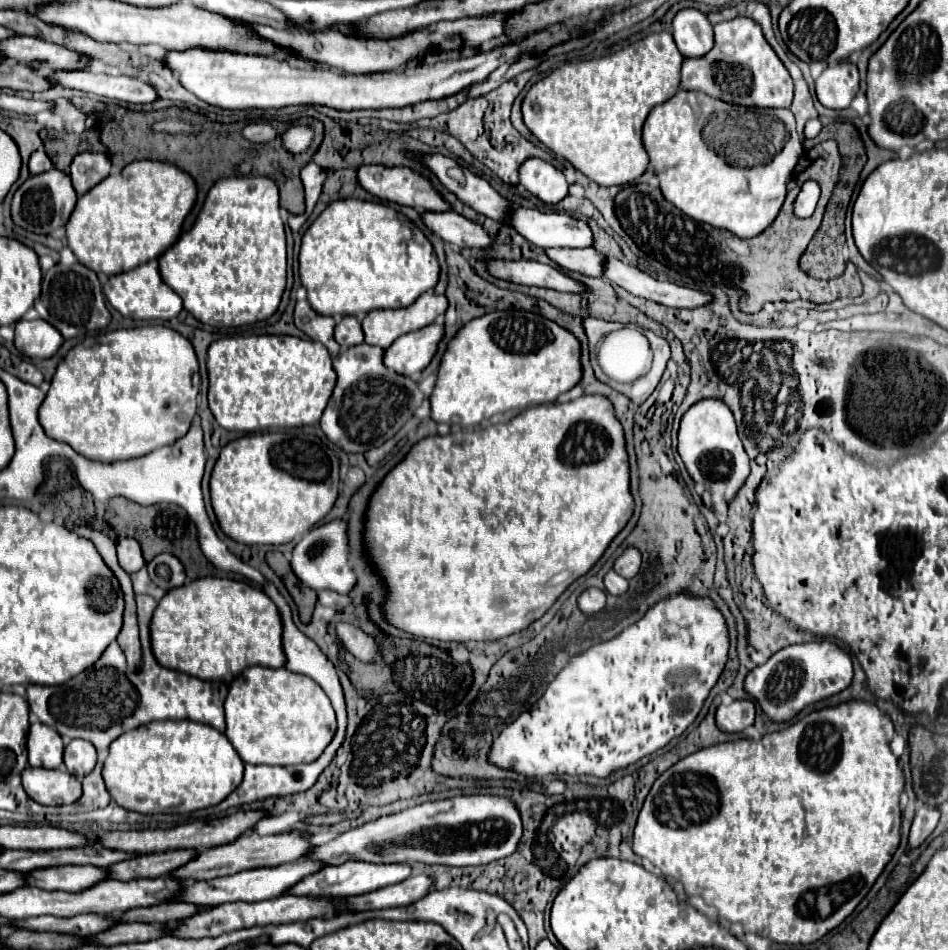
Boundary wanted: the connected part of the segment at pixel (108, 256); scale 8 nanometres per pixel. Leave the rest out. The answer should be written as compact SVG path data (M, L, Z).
M135 160L125 166L119 174L109 174L105 182L99 182L89 194L77 200L77 206L67 222L67 246L85 264L89 270L105 272L107 276L133 270L153 258L159 258L165 250L169 250L179 234L185 218L193 210L197 202L197 182L191 174L181 168L159 162L159 160Z

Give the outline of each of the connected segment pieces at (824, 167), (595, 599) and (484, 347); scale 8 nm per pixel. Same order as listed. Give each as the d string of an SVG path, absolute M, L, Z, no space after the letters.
M827 140L811 150L805 150L795 168L795 178L799 182L815 180L821 186L821 200L817 204L817 210L811 218L805 220L793 214L793 202L801 188L797 186L793 192L789 192L785 206L777 216L777 222L773 222L773 226L765 230L765 234L759 234L757 238L749 240L737 240L727 230L693 220L691 216L677 210L671 202L667 202L659 188L653 188L645 182L623 188L615 198L615 210L621 220L621 226L643 252L655 256L659 262L685 276L699 276L699 270L717 274L723 280L723 284L741 290L741 310L747 314L755 314L763 308L763 304L777 300L809 300L815 304L827 304L839 298L857 298L863 294L861 278L855 266L851 266L843 276L833 280L815 280L809 274L805 274L799 266L799 260L807 250L807 244L821 226L827 202L839 180L839 170L841 154L835 140Z
M589 588L589 590L585 590L579 598L577 598L577 602L579 602L579 608L581 608L581 612L583 614L597 614L597 612L601 612L603 608L605 608L605 592L603 590L599 590L599 588Z
M497 310L493 314L475 318L473 322L469 322L469 326L463 326L463 330L457 332L457 338L449 342L449 348L437 372L435 390L429 398L431 418L435 422L457 424L457 426L479 424L481 420L491 418L497 412L525 408L531 404L555 402L559 394L579 384L581 376L583 376L581 344L573 334L569 334L569 330L533 312Z

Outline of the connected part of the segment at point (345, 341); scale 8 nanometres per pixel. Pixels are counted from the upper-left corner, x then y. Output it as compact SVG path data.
M343 316L341 322L335 326L335 340L341 344L341 348L361 344L363 342L361 322L355 316Z

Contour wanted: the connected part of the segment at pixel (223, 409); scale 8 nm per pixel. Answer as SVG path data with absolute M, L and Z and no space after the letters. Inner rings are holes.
M249 336L213 342L207 354L209 408L225 430L313 426L321 420L337 374L321 342L295 336Z

